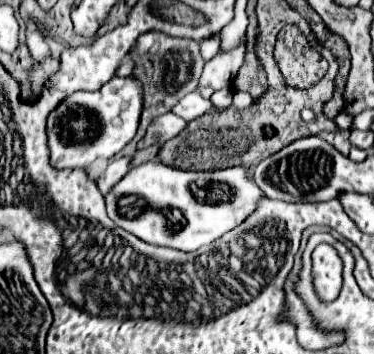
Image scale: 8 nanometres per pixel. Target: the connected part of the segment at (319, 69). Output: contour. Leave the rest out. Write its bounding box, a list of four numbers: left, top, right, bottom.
[275,25,327,89]

